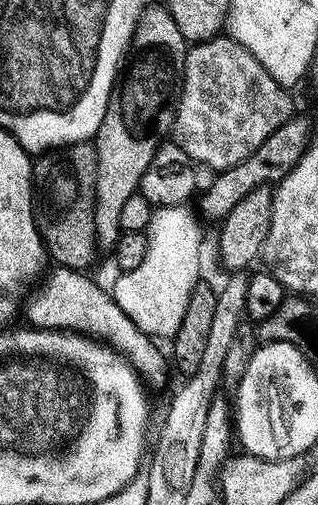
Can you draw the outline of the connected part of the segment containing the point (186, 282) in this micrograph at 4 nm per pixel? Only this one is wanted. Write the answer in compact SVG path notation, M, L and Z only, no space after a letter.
M186 204L165 206L156 208L151 214L151 222L146 227L147 250L141 267L137 267L128 273L120 272L115 281L113 296L115 301L145 331L152 339L159 337L174 338L177 327L181 327L181 319L185 317L185 307L189 301L189 295L193 287L200 280L199 277L199 225L195 222L196 214L190 213Z

